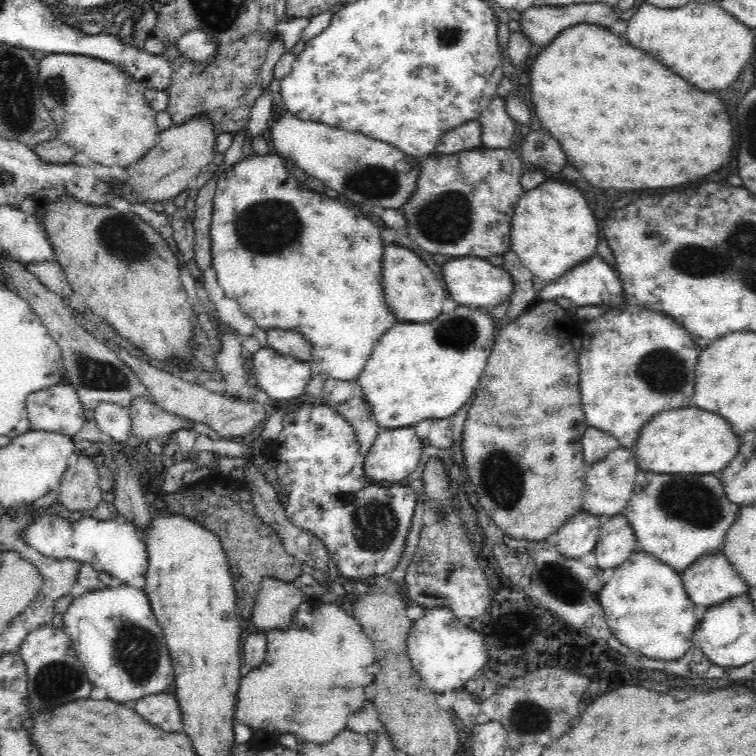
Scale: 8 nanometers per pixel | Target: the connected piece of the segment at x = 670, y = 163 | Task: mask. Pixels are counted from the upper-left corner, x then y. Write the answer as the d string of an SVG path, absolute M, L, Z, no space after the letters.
M574 24L543 47L530 66L534 114L560 142L566 160L580 170L588 184L622 190L670 188L706 176L726 164L732 150L732 128L720 100L686 84L656 58L626 40L625 36L610 33L597 24Z

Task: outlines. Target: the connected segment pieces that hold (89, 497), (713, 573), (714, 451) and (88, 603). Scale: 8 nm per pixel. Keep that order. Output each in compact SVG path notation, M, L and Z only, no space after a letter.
M92 456L74 457L57 489L58 500L68 510L88 514L102 498L99 477L98 466Z
M722 552L698 557L681 575L690 600L706 608L746 595L748 588Z
M684 408L654 416L642 427L638 444L634 446L639 471L662 474L719 475L737 455L741 438L730 424L712 412L700 408Z
M128 584L90 590L69 605L63 614L62 629L70 636L72 650L82 661L88 680L104 688L114 702L159 695L174 684L175 670L165 634L145 591Z

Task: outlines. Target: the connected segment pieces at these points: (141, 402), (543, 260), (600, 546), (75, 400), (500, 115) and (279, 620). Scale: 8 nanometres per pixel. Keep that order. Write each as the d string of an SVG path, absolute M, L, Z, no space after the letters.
M138 397L131 400L129 416L132 422L131 434L138 442L149 442L167 437L170 432L181 429L195 430L211 440L220 441L222 437L206 424L198 424L178 416L166 413L158 405L152 405L148 399Z
M544 182L523 194L511 228L511 250L518 255L522 266L546 283L556 282L569 270L597 255L598 224L592 210L576 188L558 182Z
M613 516L604 519L600 527L598 543L594 548L596 566L603 571L606 568L613 570L624 564L632 553L638 550L634 531L625 516Z
M70 382L30 394L26 411L32 431L60 432L72 438L85 420L85 409Z
M494 97L485 111L479 116L481 146L489 149L508 149L514 136L514 121L506 113L504 99Z
M266 577L260 583L251 621L258 626L259 632L267 632L272 628L290 628L297 606L300 606L300 603L306 600L308 600L308 597L296 582Z

